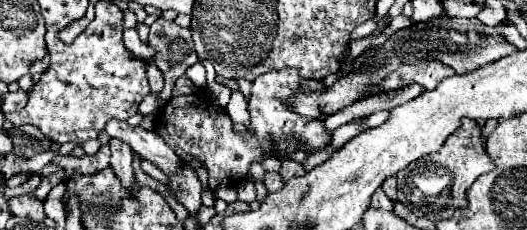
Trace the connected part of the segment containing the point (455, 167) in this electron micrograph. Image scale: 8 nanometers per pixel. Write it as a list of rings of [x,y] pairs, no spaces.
[[[463,118],[461,120],[461,126],[445,140],[441,150],[437,154],[433,154],[431,160],[437,160],[439,166],[443,166],[443,168],[447,168],[451,172],[451,176],[453,176],[451,192],[453,192],[453,200],[459,204],[459,208],[463,208],[467,204],[465,192],[475,182],[475,178],[479,178],[481,174],[489,172],[491,166],[493,166],[489,156],[487,156],[487,152],[485,152],[485,148],[483,148],[483,142],[481,142],[481,128],[471,118]]]

